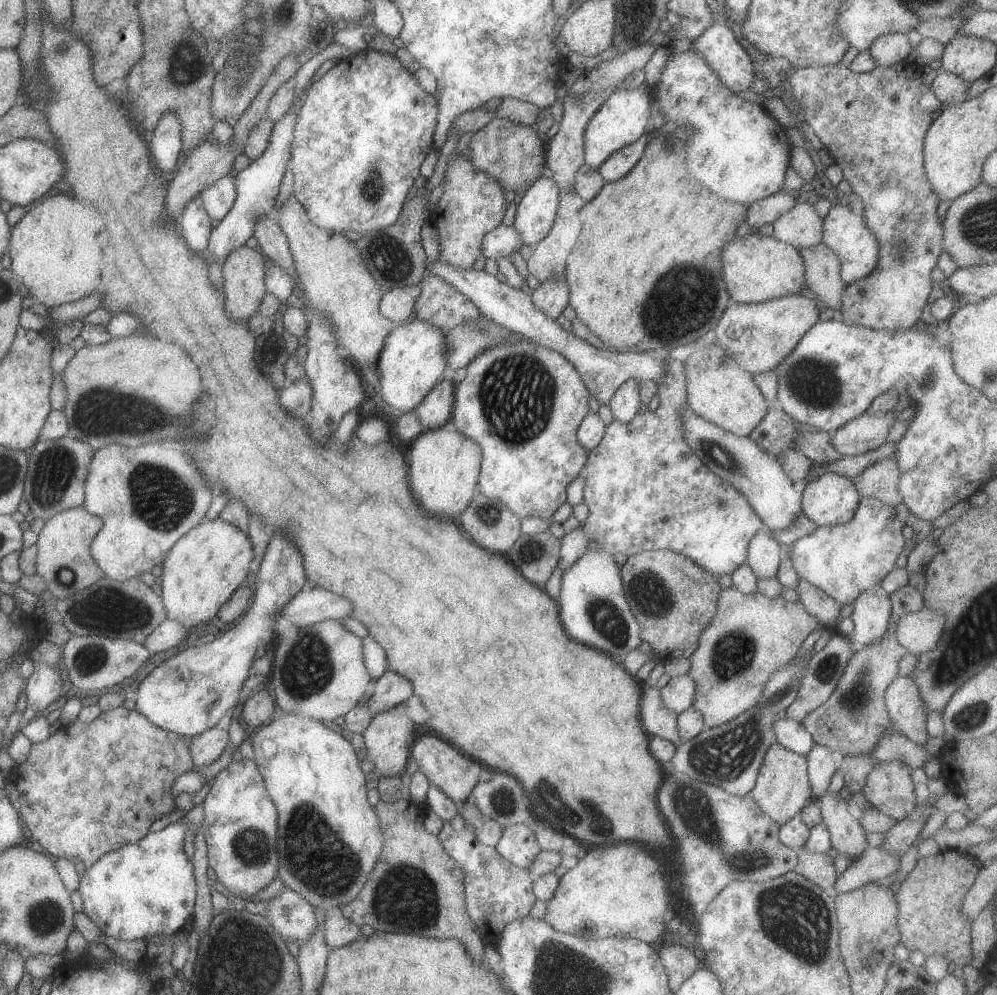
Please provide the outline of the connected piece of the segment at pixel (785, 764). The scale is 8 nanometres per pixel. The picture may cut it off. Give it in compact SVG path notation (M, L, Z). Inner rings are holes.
M776 742L768 748L764 762L758 771L756 786L750 795L762 808L762 812L781 825L799 816L806 803L811 800L812 790L808 776L808 758Z

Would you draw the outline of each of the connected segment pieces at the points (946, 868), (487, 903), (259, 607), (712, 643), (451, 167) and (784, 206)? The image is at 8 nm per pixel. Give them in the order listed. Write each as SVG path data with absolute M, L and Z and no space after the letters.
M955 845L926 858L919 857L915 868L902 880L897 890L898 928L902 943L926 956L943 956L947 962L965 967L972 960L972 921L966 921L960 908L966 893L978 878L979 869L970 859L958 854Z
M458 813L450 822L443 822L437 835L444 850L460 864L464 871L466 894L466 912L470 916L470 924L480 932L485 944L498 947L498 940L504 926L512 920L520 920L528 916L536 900L533 892L535 878L527 870L512 864L495 847L489 847L476 840L472 826L466 824L463 814Z
M273 532L257 574L254 602L244 618L227 628L211 643L189 647L157 666L138 686L136 710L158 728L186 738L195 738L216 727L226 710L231 713L243 698L242 688L249 677L256 650L268 644L274 634L278 610L288 604L304 586L304 560L284 532Z
M734 585L722 589L716 604L716 614L700 634L698 648L689 657L691 667L688 674L694 680L696 692L693 707L701 712L705 728L726 724L748 708L754 708L764 694L768 678L799 654L802 642L816 631L818 623L816 616L812 616L798 600L792 602L782 596L768 598L759 591L744 594Z
M470 148L454 152L444 174L444 192L437 208L431 213L431 222L438 229L438 260L460 270L470 270L476 260L483 257L484 236L502 225L508 203L507 191L502 184L486 172L476 170L470 160Z
M787 189L782 190L765 199L750 203L745 221L754 231L758 231L764 224L774 224L774 221L785 212L792 210L796 202L794 197L787 193Z

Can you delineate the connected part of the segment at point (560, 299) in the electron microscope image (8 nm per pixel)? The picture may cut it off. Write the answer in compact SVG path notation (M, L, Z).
M565 272L560 276L554 276L530 292L534 306L544 312L548 318L557 320L569 303L570 288Z

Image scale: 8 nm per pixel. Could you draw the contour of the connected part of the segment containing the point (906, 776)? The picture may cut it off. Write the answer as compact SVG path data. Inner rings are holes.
M880 762L880 764L873 766L869 772L863 794L868 802L873 804L882 814L891 816L897 821L904 820L906 816L912 814L912 810L917 805L910 774L912 774L912 769L904 762Z

